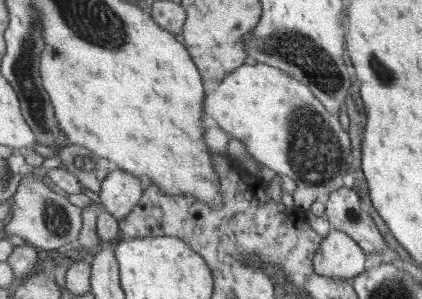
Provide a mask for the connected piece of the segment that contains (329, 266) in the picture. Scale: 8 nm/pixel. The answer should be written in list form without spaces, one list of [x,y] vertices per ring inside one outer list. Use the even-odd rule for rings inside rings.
[[[331,229],[314,258],[315,271],[327,277],[341,277],[354,282],[365,271],[367,253],[347,233]]]

